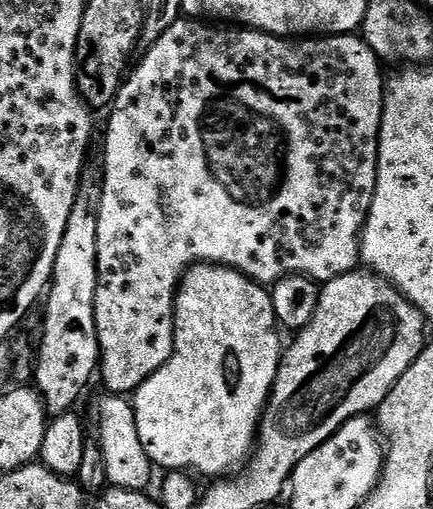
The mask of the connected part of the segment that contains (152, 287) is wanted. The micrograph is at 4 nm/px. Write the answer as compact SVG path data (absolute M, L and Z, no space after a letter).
M181 18L174 21L147 51L140 65L131 69L116 93L112 117L108 120L108 133L104 136L104 185L98 188L93 320L96 321L96 338L100 343L98 376L104 379L109 388L107 391L112 394L135 393L140 384L153 376L172 356L176 289L181 276L192 265L205 262L223 264L265 286L275 284L283 276L307 276L324 284L344 272L353 271L360 262L359 235L376 185L377 138L386 82L380 70L381 61L359 35L299 40L271 36L268 32L243 26L213 26L192 18Z

